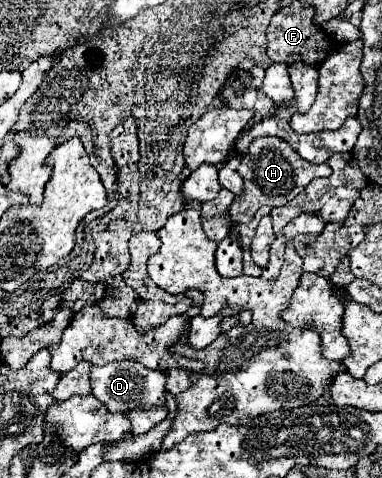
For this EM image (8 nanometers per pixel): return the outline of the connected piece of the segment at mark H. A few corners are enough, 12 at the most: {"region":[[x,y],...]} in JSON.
{"region":[[257,137],[229,205],[249,223],[261,205],[289,203],[331,167],[309,163],[283,139]]}

